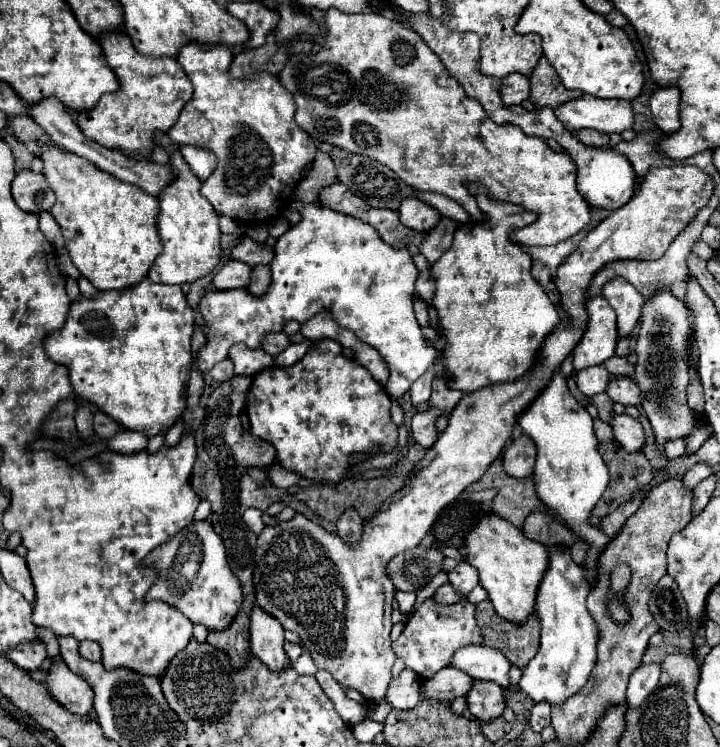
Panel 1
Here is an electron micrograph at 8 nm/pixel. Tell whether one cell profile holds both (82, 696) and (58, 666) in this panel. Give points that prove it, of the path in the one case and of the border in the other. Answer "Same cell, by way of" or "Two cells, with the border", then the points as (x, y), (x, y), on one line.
Same cell, by way of (80, 693)

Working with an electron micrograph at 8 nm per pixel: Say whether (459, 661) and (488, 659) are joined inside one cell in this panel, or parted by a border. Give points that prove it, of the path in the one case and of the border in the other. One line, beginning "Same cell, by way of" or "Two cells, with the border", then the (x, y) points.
Same cell, by way of (474, 658)

